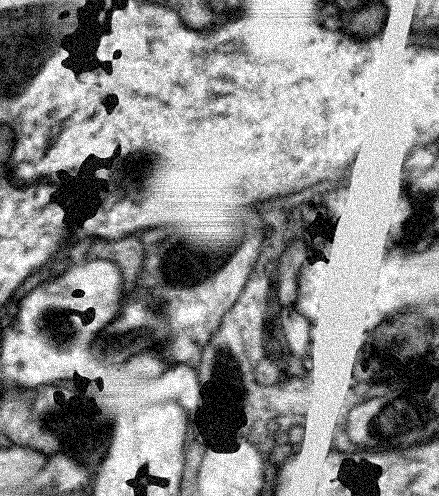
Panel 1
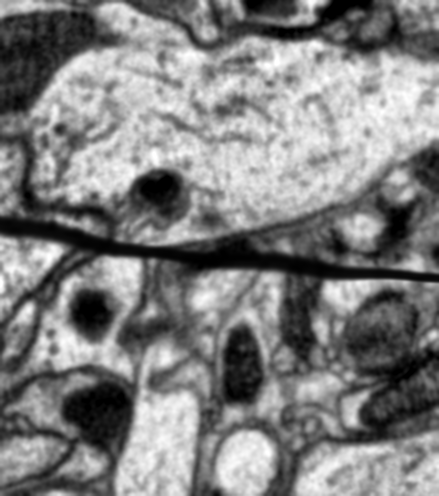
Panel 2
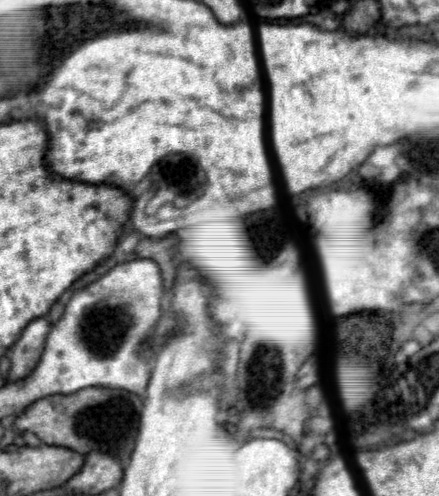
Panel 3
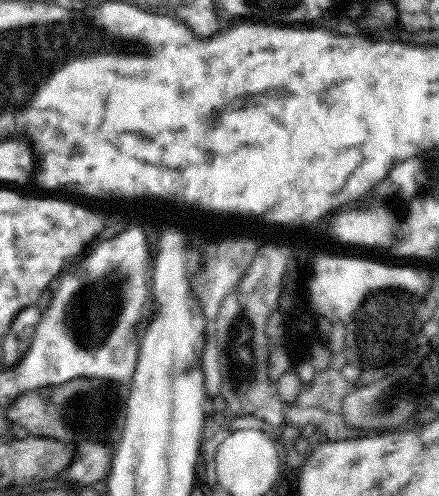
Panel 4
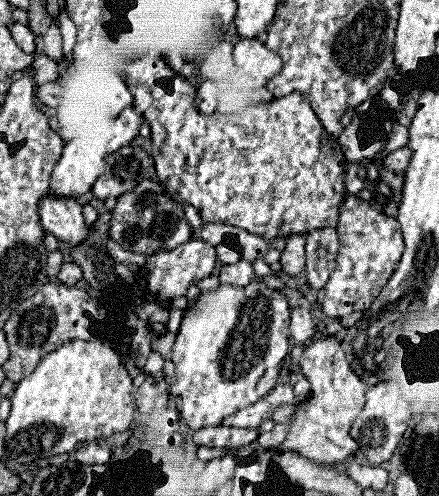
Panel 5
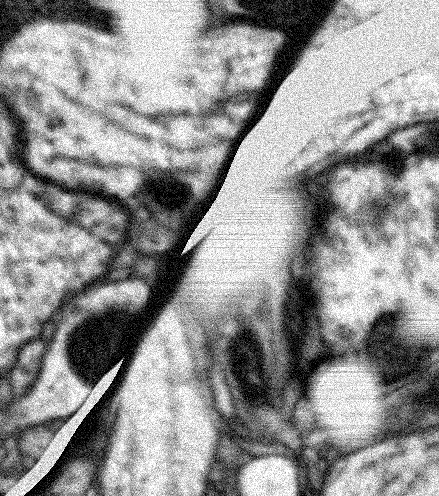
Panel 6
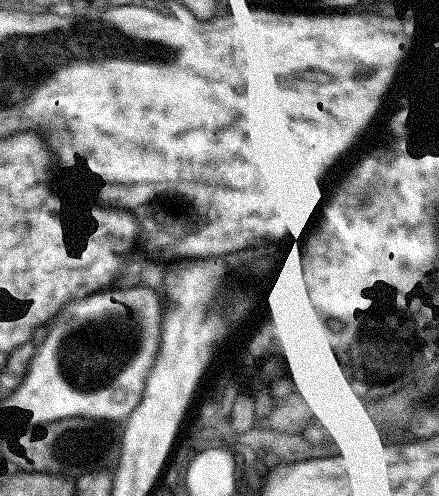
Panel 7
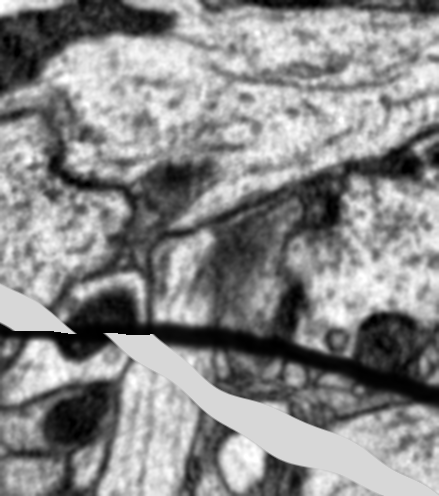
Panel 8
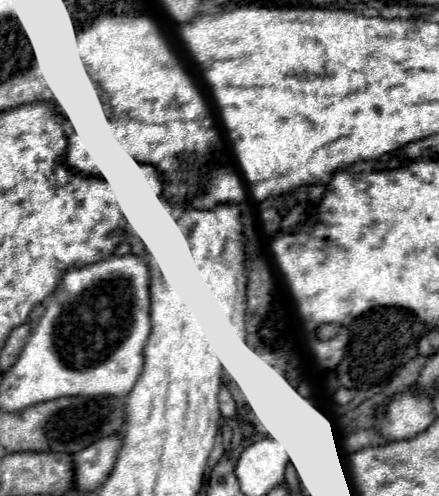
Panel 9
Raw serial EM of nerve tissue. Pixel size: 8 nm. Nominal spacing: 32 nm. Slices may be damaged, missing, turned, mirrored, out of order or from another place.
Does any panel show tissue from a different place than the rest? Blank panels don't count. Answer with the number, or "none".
5

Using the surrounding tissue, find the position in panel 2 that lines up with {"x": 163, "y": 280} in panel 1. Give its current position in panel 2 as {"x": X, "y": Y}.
{"x": 180, "y": 267}

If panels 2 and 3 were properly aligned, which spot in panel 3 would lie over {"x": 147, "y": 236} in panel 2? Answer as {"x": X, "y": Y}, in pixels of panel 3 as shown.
{"x": 165, "y": 216}

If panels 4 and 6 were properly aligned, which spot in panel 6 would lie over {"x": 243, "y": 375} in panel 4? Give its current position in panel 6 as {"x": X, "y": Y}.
{"x": 259, "y": 400}

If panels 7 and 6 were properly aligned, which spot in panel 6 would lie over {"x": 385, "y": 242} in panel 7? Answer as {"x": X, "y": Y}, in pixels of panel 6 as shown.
{"x": 407, "y": 266}

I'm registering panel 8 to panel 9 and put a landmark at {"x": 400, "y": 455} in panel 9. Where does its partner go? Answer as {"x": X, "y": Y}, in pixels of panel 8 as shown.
{"x": 421, "y": 413}

